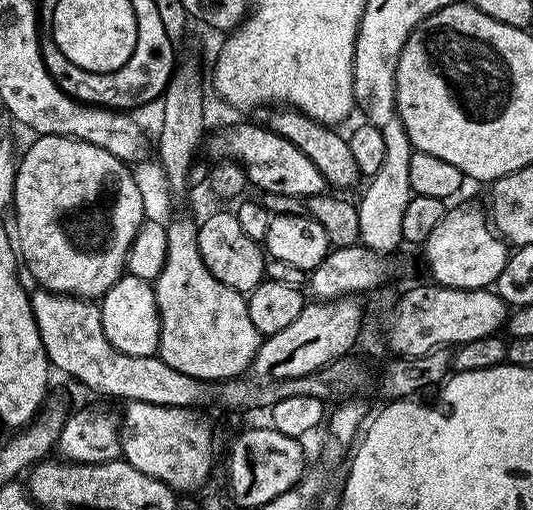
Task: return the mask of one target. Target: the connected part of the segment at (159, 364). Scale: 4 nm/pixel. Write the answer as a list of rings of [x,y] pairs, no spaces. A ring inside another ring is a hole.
[[[36,288],[30,294],[34,320],[38,324],[38,332],[42,336],[44,354],[53,367],[56,366],[64,374],[77,378],[84,386],[89,386],[96,394],[105,394],[108,398],[124,398],[125,403],[145,402],[146,404],[162,404],[163,406],[195,407],[211,396],[213,383],[202,378],[186,376],[186,372],[178,372],[178,368],[170,368],[156,354],[150,356],[126,356],[106,340],[106,332],[102,332],[102,316],[100,307],[95,301],[87,298],[75,298],[72,294],[56,294],[53,290]]]

